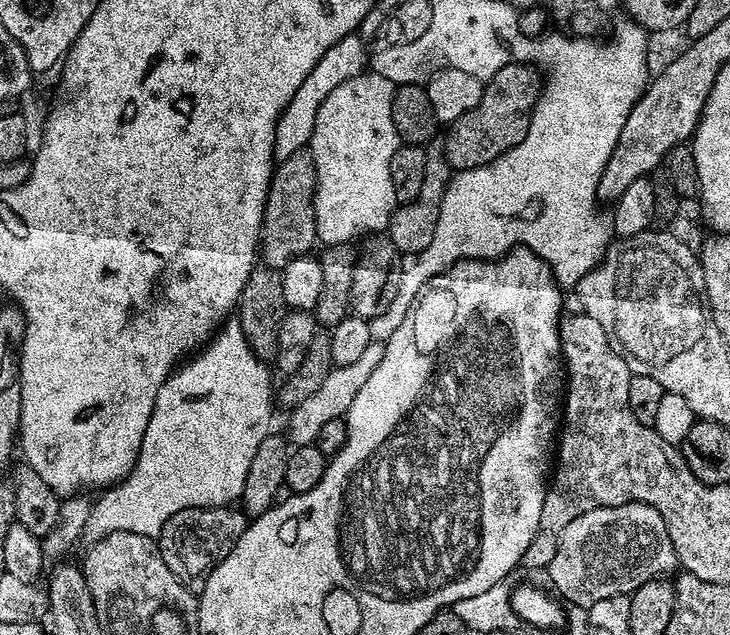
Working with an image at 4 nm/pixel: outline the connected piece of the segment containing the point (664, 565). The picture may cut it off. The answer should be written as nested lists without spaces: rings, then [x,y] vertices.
[[[623,504],[613,508],[595,508],[574,518],[556,541],[554,558],[548,563],[546,575],[552,579],[555,595],[561,601],[569,600],[569,605],[587,610],[594,606],[594,602],[602,602],[602,598],[627,596],[646,582],[675,573],[677,568],[676,551],[662,516],[649,504]]]

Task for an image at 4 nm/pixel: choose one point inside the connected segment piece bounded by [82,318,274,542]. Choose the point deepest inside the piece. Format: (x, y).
(212, 413)

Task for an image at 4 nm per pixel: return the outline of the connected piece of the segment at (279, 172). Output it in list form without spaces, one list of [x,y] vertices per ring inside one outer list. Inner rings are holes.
[[[305,150],[290,154],[275,165],[268,184],[268,197],[264,203],[264,217],[260,223],[259,255],[275,270],[282,270],[294,258],[307,256],[317,243],[316,219],[312,199],[316,193],[316,171],[312,153]]]

